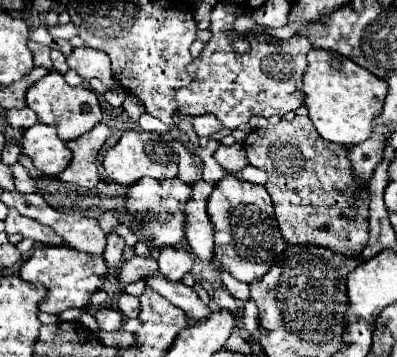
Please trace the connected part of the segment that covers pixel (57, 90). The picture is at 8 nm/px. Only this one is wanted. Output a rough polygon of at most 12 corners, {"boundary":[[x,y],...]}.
{"boundary":[[49,72],[27,92],[39,122],[75,140],[103,118],[97,94]]}

